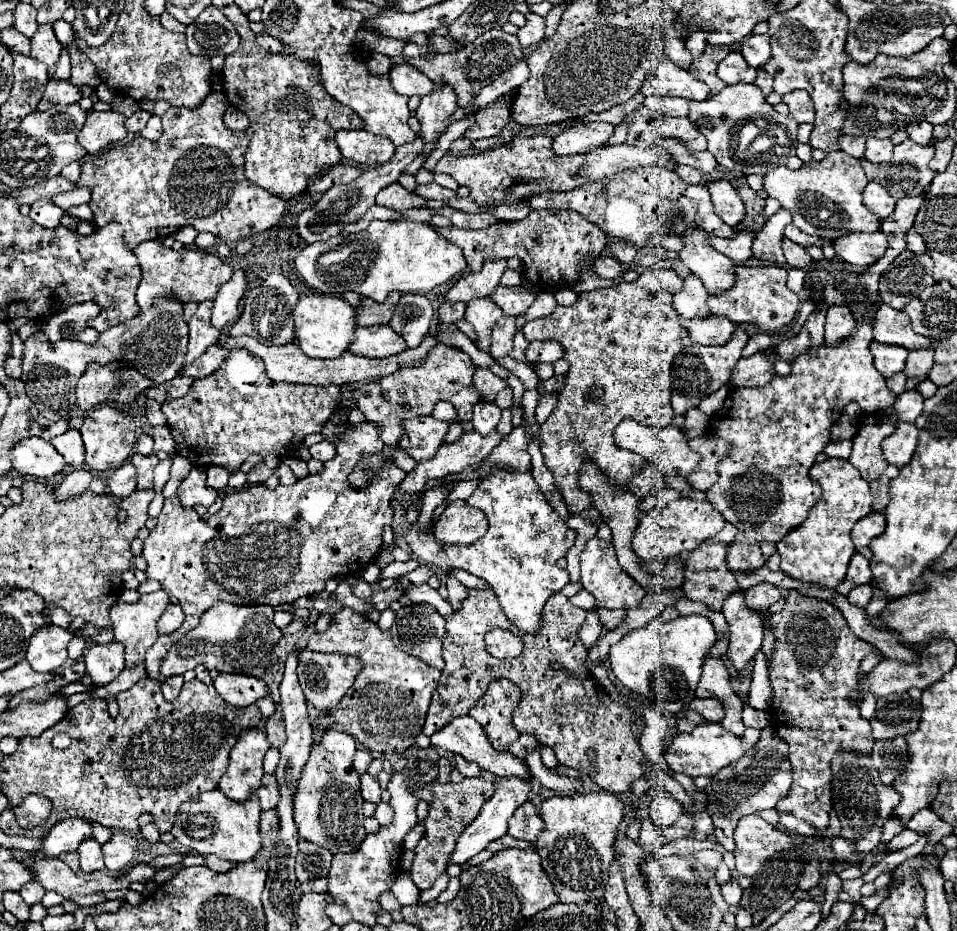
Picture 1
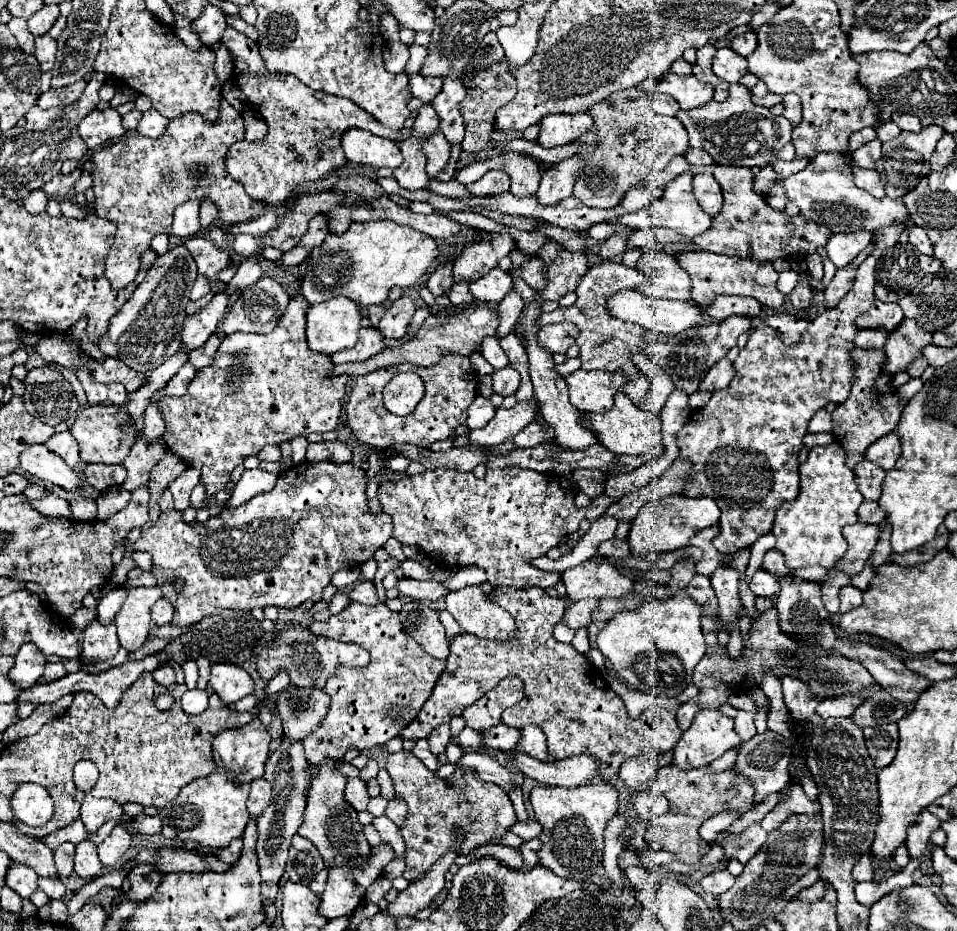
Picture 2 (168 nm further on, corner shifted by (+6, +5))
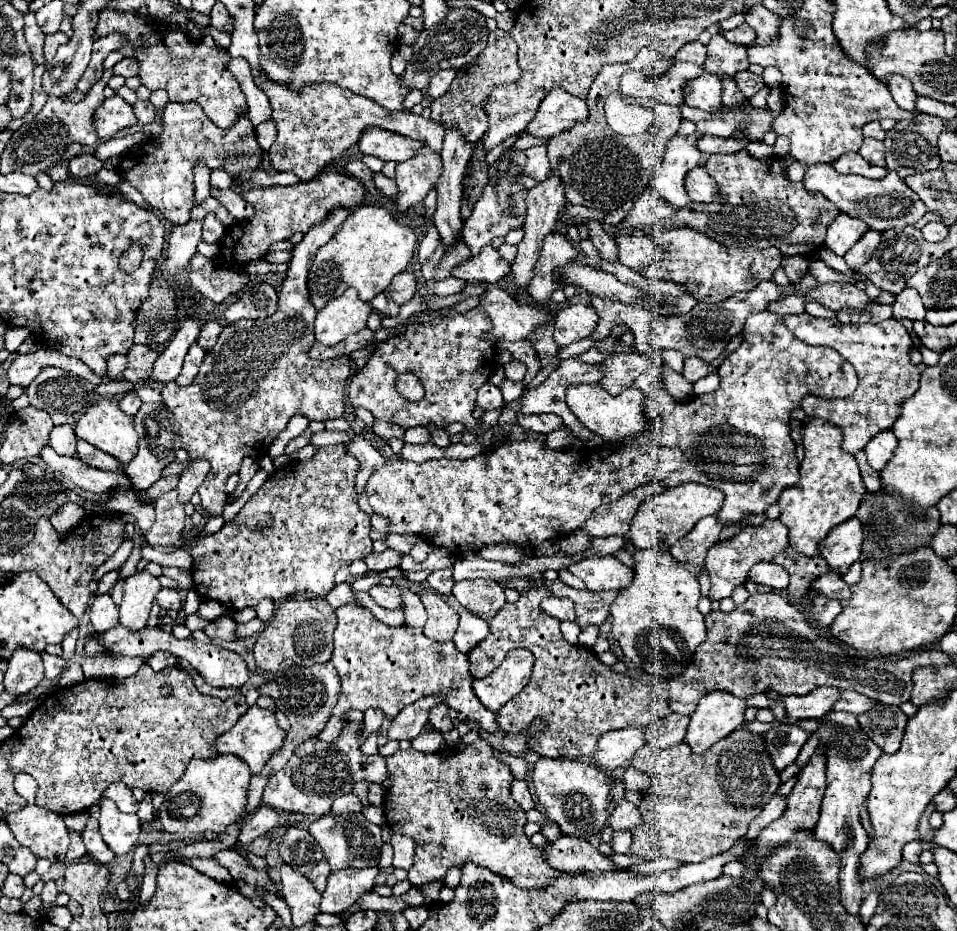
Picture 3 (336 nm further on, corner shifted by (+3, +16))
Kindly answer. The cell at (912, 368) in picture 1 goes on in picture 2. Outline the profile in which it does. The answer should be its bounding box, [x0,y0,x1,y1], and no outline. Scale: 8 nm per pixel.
[886,319,932,373]

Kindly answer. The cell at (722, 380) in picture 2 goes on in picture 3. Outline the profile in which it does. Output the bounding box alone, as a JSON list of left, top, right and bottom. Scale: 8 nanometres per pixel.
[683,358,717,382]

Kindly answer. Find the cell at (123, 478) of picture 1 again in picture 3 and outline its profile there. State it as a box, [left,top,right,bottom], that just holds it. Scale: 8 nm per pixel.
[77,440,123,472]

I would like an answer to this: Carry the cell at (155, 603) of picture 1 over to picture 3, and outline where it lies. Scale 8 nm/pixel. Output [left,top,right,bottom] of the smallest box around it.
[119,572,161,632]

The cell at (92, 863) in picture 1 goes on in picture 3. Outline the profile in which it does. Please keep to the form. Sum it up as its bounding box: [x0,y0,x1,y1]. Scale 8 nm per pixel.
[81,818,115,864]

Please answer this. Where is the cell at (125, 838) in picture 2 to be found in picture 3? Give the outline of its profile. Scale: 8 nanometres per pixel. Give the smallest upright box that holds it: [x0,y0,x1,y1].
[99,800,139,856]

